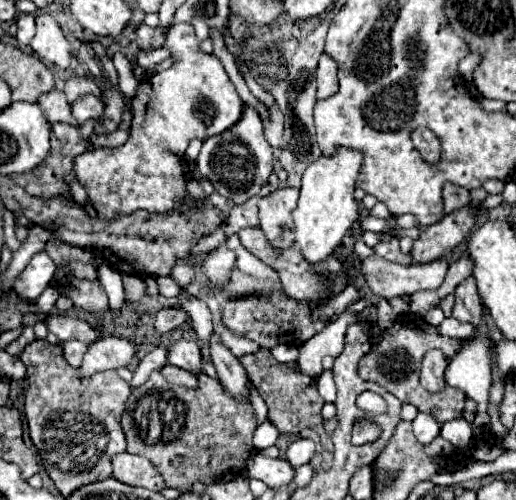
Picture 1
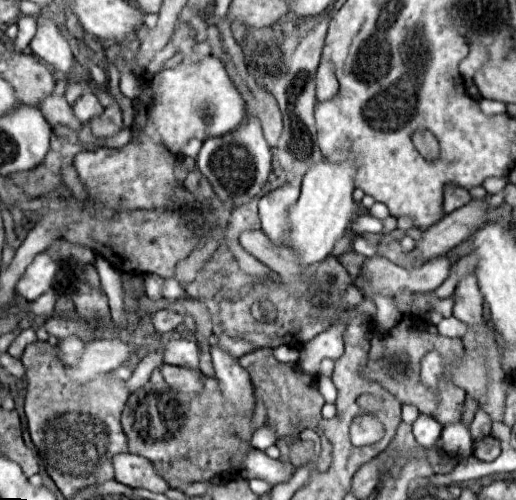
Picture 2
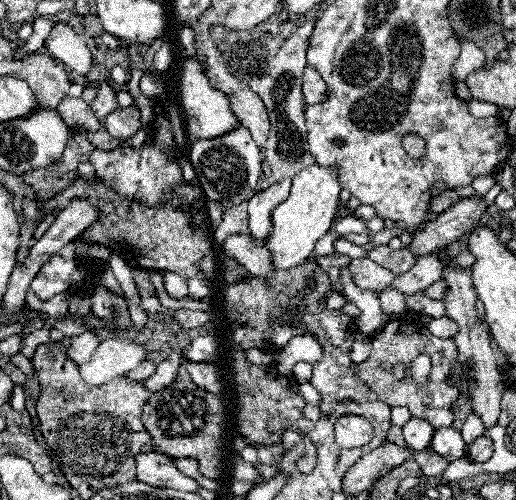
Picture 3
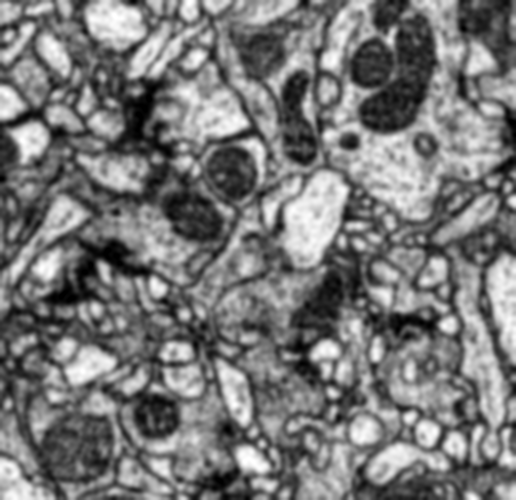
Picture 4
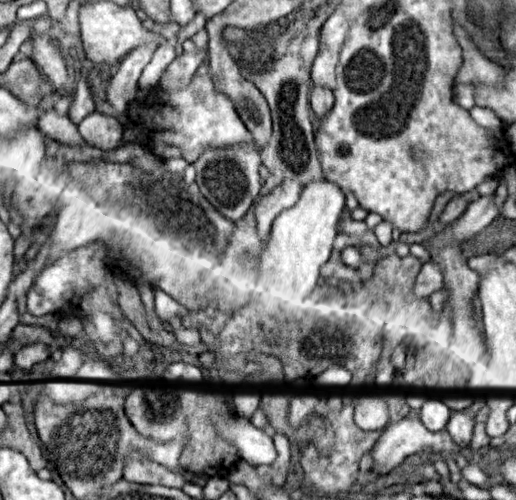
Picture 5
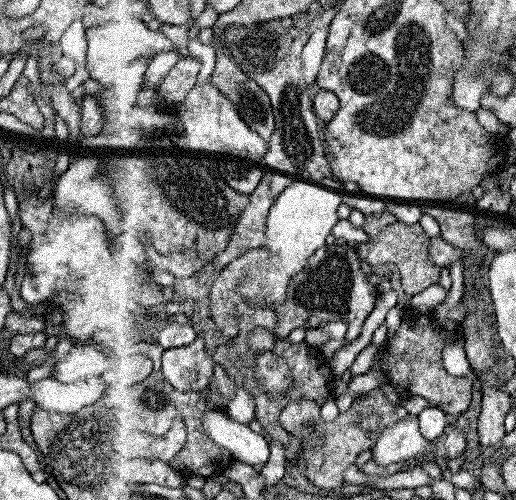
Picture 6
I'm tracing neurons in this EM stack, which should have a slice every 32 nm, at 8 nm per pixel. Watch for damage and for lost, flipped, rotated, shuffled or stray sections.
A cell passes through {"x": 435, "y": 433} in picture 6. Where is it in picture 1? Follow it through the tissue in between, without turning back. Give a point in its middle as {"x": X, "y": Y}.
{"x": 426, "y": 429}

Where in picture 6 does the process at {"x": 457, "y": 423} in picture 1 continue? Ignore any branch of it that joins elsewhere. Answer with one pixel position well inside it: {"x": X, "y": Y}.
{"x": 455, "y": 440}

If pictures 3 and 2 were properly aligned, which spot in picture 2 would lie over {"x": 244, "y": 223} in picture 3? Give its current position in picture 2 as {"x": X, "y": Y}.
{"x": 257, "y": 222}

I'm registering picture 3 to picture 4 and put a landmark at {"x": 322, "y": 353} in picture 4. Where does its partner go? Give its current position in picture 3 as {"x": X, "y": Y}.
{"x": 298, "y": 355}

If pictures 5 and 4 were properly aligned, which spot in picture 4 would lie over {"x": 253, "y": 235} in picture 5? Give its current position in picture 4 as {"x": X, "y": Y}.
{"x": 259, "y": 222}

